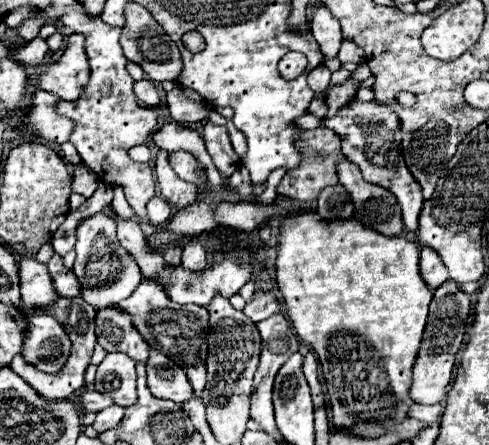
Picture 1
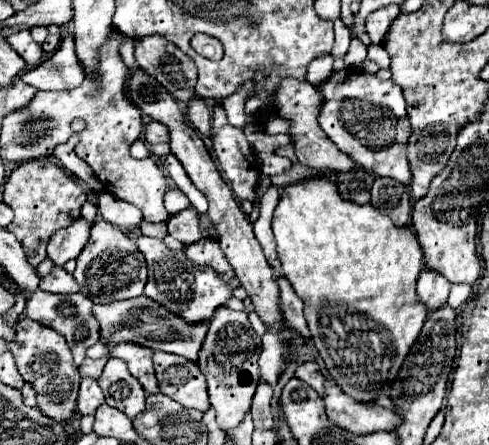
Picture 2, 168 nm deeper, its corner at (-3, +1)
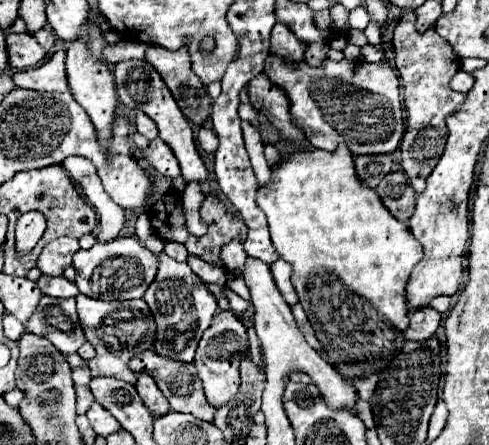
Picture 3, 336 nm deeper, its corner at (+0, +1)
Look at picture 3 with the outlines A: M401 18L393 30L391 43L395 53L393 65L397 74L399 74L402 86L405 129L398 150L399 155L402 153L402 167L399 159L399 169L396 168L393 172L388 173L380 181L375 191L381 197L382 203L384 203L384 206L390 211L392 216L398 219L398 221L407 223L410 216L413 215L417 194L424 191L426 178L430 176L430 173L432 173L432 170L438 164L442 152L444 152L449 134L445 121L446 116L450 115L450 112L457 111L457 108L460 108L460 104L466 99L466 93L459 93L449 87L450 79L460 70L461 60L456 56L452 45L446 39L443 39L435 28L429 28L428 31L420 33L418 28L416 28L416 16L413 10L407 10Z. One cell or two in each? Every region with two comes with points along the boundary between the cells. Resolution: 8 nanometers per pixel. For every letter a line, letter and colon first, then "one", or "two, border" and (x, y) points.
A: two, border (399, 170), (404, 173), (409, 185), (417, 193)

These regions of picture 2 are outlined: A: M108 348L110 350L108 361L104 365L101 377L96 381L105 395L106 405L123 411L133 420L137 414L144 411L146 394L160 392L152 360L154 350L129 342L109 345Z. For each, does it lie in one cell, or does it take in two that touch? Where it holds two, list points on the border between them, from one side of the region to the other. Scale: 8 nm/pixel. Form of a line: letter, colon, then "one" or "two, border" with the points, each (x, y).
A: two, border (109, 357), (121, 358), (146, 393)

